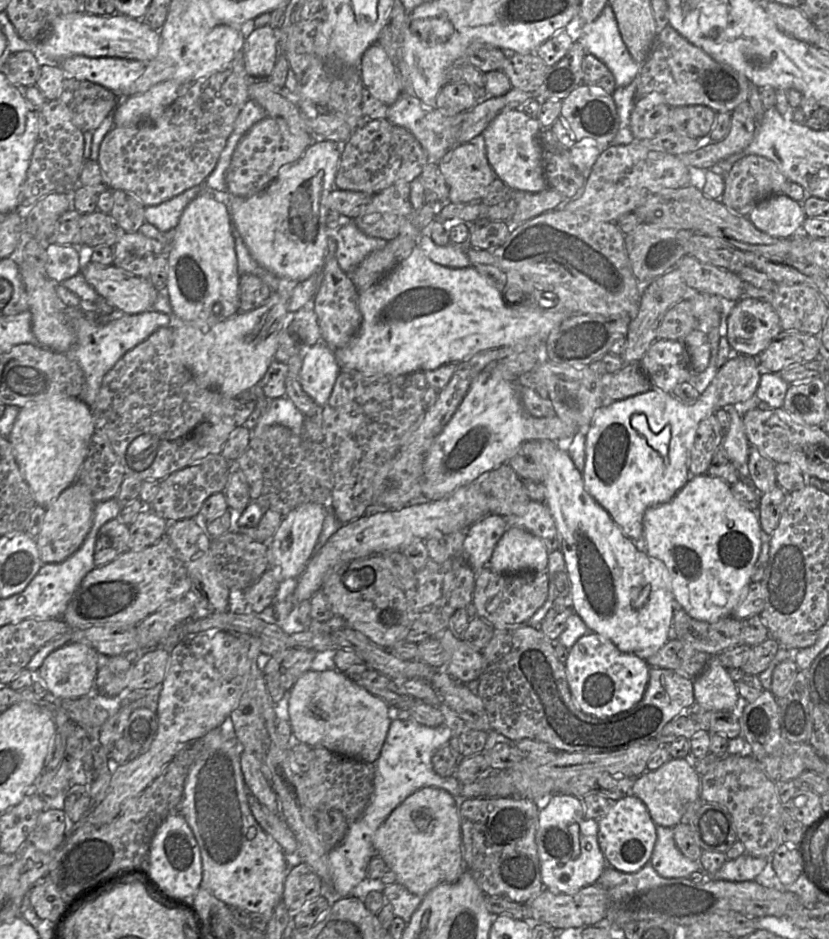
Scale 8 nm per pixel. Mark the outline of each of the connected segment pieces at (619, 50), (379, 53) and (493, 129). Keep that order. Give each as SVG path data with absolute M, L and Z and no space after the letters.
M609 4L594 21L581 26L579 41L587 53L606 64L617 88L629 85L640 73L642 64L636 62L629 53Z
M378 41L363 53L360 76L364 87L388 106L395 103L401 95L399 72Z
M522 108L502 110L483 132L486 155L496 177L511 189L529 193L544 190L548 185L542 167L542 149L539 136L542 127L537 118L529 116Z

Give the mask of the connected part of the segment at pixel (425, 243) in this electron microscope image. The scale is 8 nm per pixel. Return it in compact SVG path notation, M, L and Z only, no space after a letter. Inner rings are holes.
M427 230L418 241L418 246L435 263L451 267L464 268L471 266L471 262L466 252L466 244L449 243L446 246L437 245Z

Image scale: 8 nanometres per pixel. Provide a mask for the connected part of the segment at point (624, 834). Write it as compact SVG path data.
M627 795L613 802L608 813L598 821L598 843L606 865L625 872L640 870L650 861L656 839L656 823L644 802L636 795Z

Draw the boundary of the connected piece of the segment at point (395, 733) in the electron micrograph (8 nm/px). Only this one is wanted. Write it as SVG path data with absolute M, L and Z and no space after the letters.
M412 717L407 720L393 719L375 765L374 789L370 801L359 819L350 823L344 840L328 854L331 871L332 898L343 898L357 893L360 883L367 877L367 866L376 854L373 836L391 812L407 797L423 787L436 787L460 798L461 783L454 776L439 776L432 765L435 751L448 745L452 738L451 729L444 723L428 727Z

